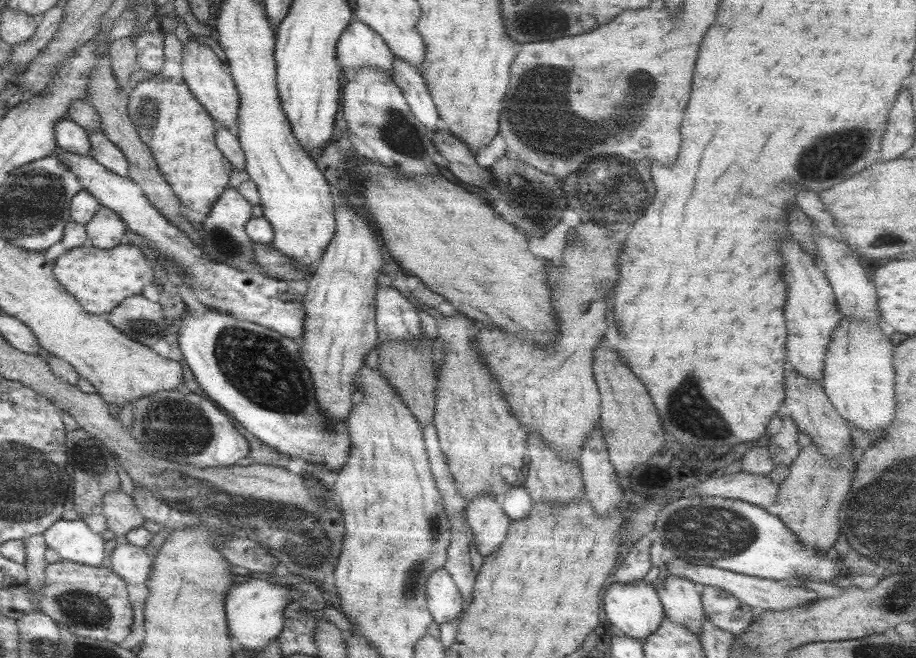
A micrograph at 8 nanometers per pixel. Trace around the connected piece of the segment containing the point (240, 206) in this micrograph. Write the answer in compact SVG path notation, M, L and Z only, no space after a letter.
M227 186L227 190L217 198L217 202L211 206L207 218L199 224L201 244L199 252L215 262L215 264L227 264L229 268L235 268L239 272L249 272L249 266L255 266L255 244L245 234L245 224L251 220L251 204L233 188Z

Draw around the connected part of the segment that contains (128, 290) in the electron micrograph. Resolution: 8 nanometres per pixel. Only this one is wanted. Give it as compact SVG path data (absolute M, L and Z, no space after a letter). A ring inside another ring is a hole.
M67 222L63 228L63 236L61 242L55 246L49 246L49 250L45 250L45 260L53 260L53 276L55 280L79 302L79 306L93 314L93 316L107 316L113 308L117 308L123 300L131 298L131 296L141 296L143 288L149 286L153 282L153 270L151 264L145 262L145 256L141 254L141 250L137 246L115 246L111 250L95 250L91 244L87 244L87 230L81 224L75 222Z

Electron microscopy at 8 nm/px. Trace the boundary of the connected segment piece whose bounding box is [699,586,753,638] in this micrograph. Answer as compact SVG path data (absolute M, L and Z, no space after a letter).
M703 586L699 598L701 598L703 612L707 616L705 620L709 620L715 628L733 634L735 638L739 634L743 634L753 622L749 606L741 604L733 596L725 594L723 590L717 590L717 588L711 588L711 586Z

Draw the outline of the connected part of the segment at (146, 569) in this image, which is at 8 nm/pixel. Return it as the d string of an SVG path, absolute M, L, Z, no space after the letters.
M119 544L111 552L111 572L115 572L123 584L147 584L153 566L153 556L133 544Z

